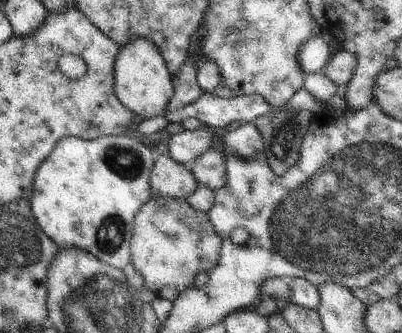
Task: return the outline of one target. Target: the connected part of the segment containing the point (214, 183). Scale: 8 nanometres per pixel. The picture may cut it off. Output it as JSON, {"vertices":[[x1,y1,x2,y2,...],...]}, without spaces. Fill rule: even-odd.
{"vertices":[[211,148,190,165,196,181,216,191,226,185,226,156,221,150]]}

